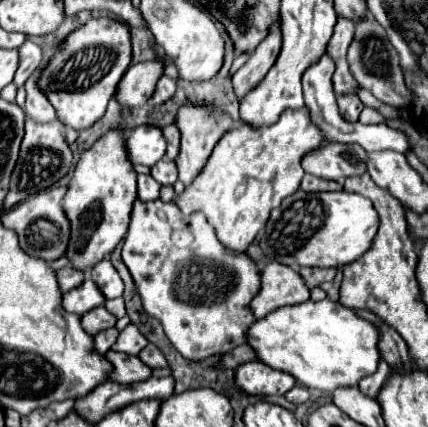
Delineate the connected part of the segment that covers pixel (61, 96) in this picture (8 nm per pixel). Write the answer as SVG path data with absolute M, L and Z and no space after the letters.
M110 17L90 19L74 29L56 49L54 57L40 71L38 89L48 97L56 109L58 121L76 131L92 127L106 111L108 99L114 95L116 85L132 59L128 25Z

